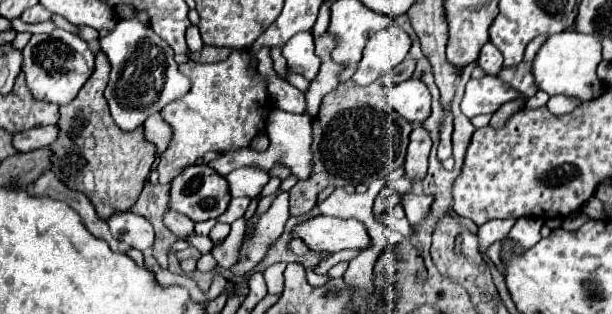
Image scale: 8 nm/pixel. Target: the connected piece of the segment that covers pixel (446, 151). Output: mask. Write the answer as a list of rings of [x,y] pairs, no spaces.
[[[448,114],[442,122],[442,136],[440,136],[440,146],[438,146],[438,160],[444,162],[446,158],[452,156],[452,114]]]

